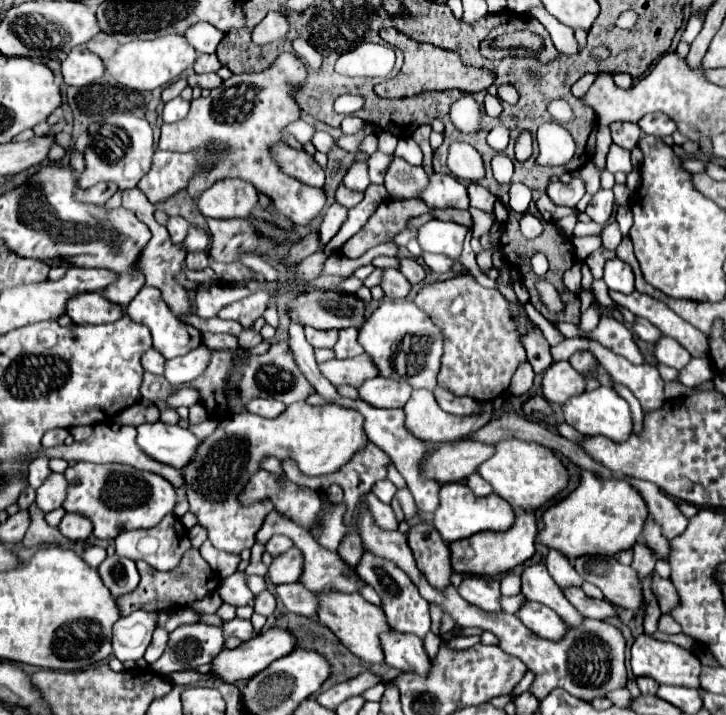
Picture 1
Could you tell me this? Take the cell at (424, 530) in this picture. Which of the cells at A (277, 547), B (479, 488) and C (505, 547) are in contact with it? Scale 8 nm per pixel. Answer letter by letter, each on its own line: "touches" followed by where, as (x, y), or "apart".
A: apart
B: apart
C: touches (450, 557)

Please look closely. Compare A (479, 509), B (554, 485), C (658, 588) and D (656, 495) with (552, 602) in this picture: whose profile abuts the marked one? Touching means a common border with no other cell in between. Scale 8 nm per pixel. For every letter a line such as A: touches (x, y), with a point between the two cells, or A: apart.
A: apart
B: apart
C: apart
D: apart

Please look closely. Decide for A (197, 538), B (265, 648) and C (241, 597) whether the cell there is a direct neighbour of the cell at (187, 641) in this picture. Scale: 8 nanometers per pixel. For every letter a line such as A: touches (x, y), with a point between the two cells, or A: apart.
A: apart
B: touches (216, 655)
C: apart

